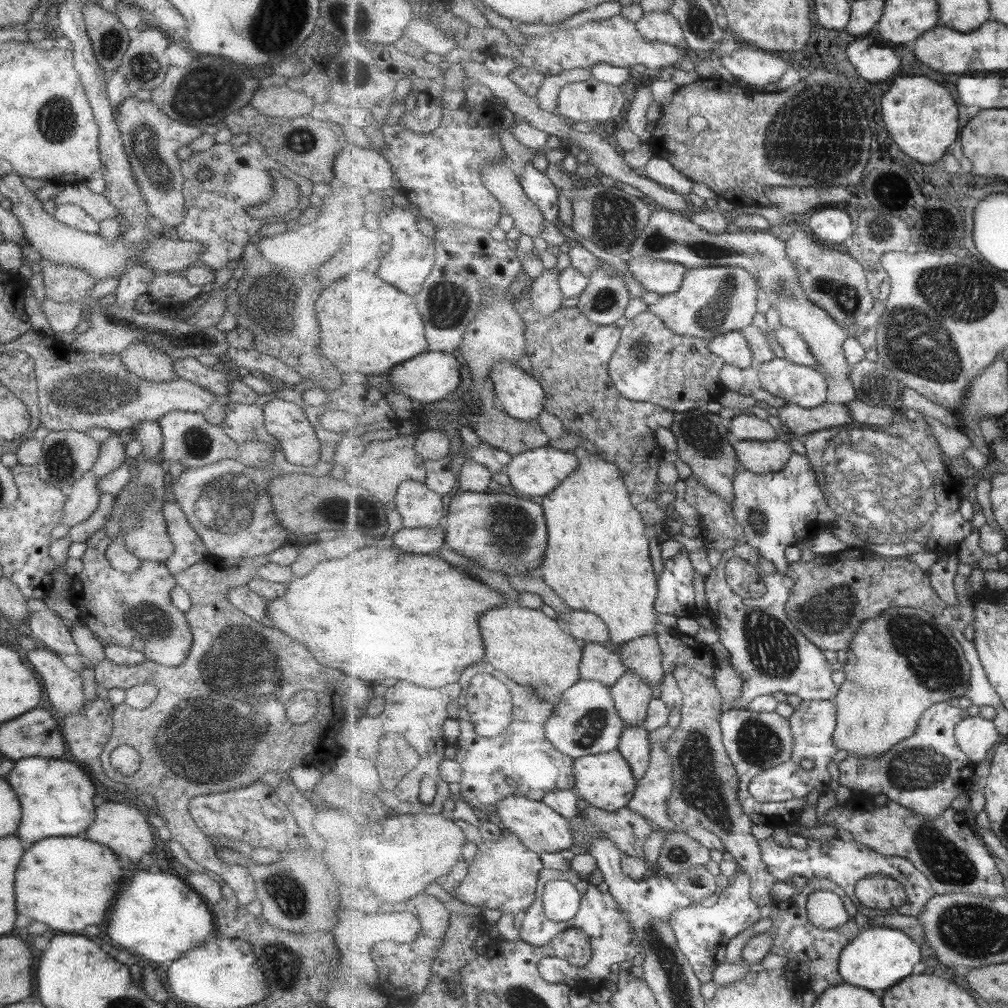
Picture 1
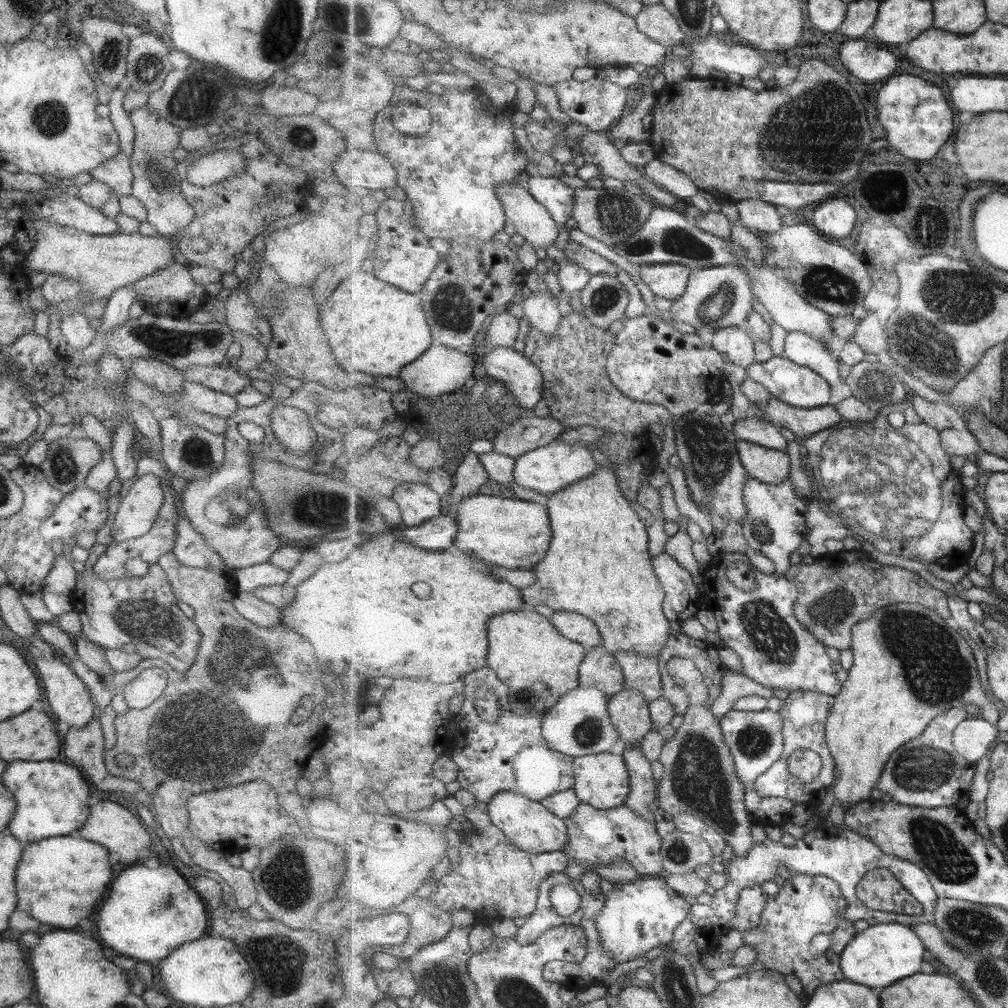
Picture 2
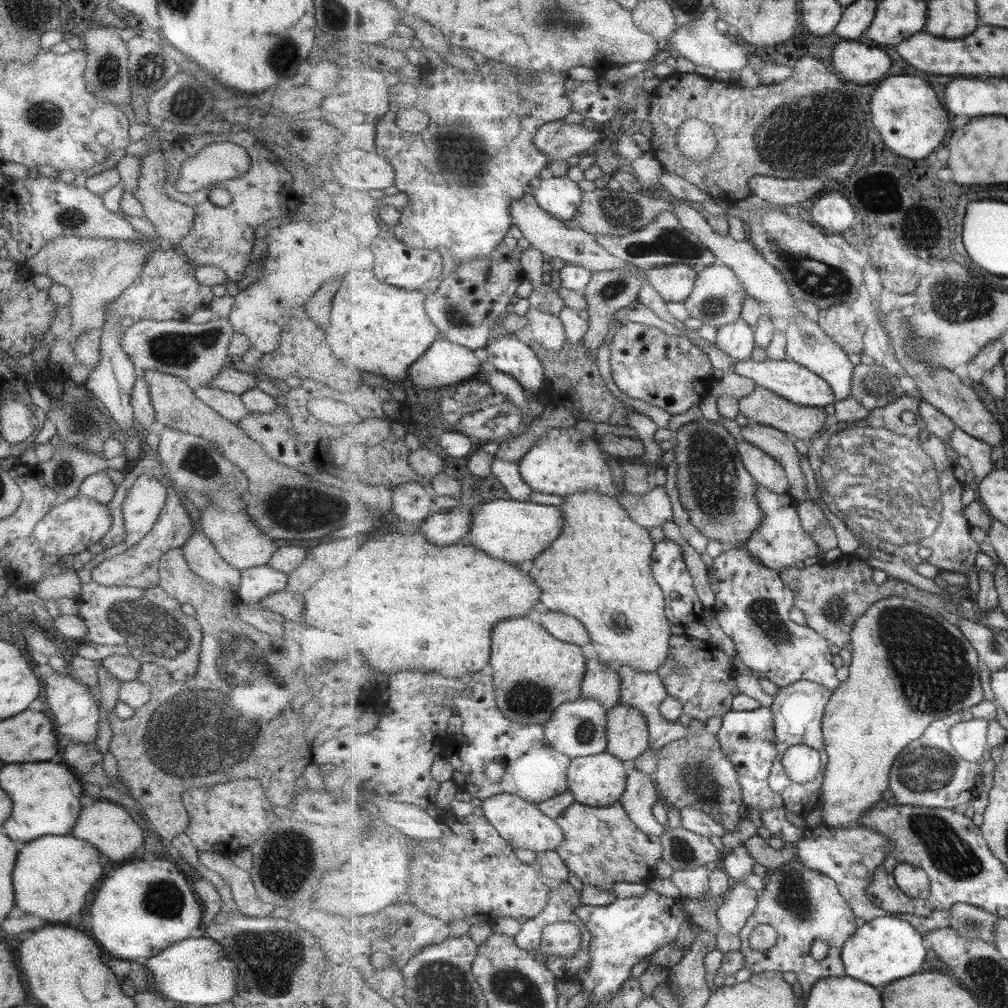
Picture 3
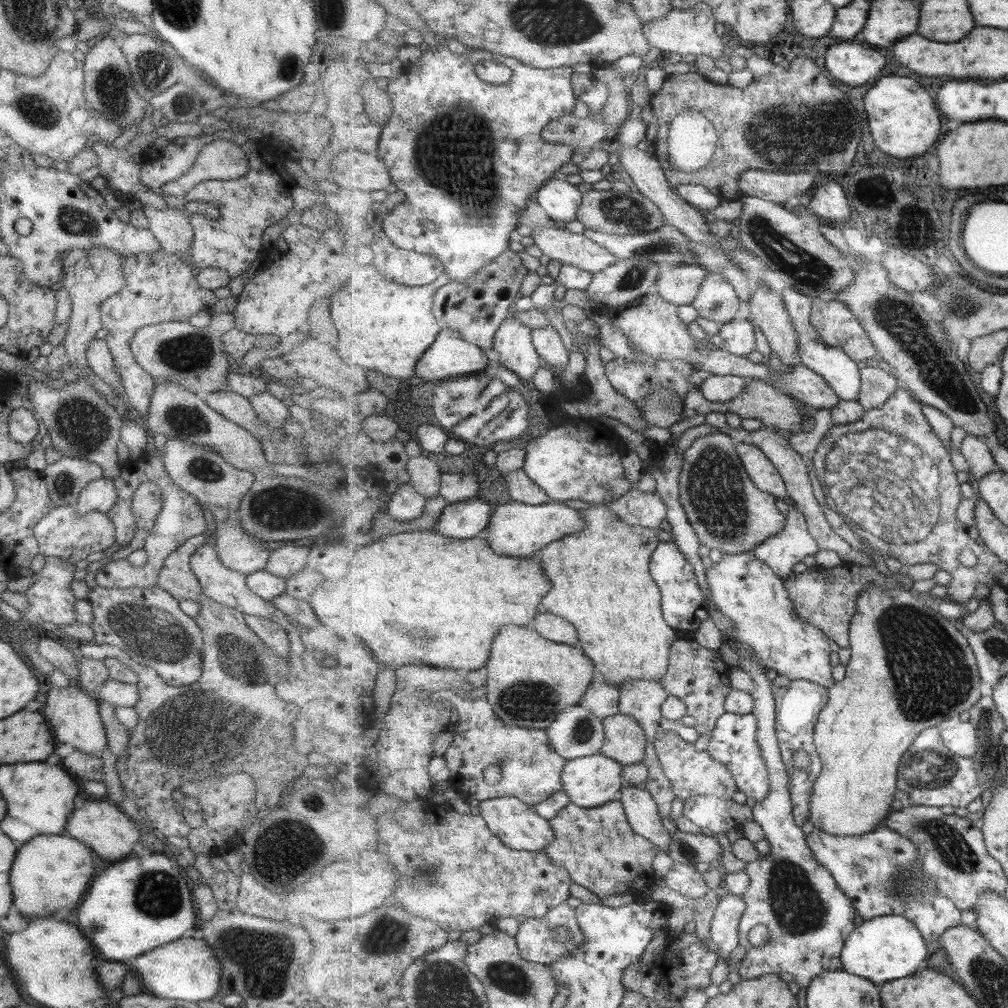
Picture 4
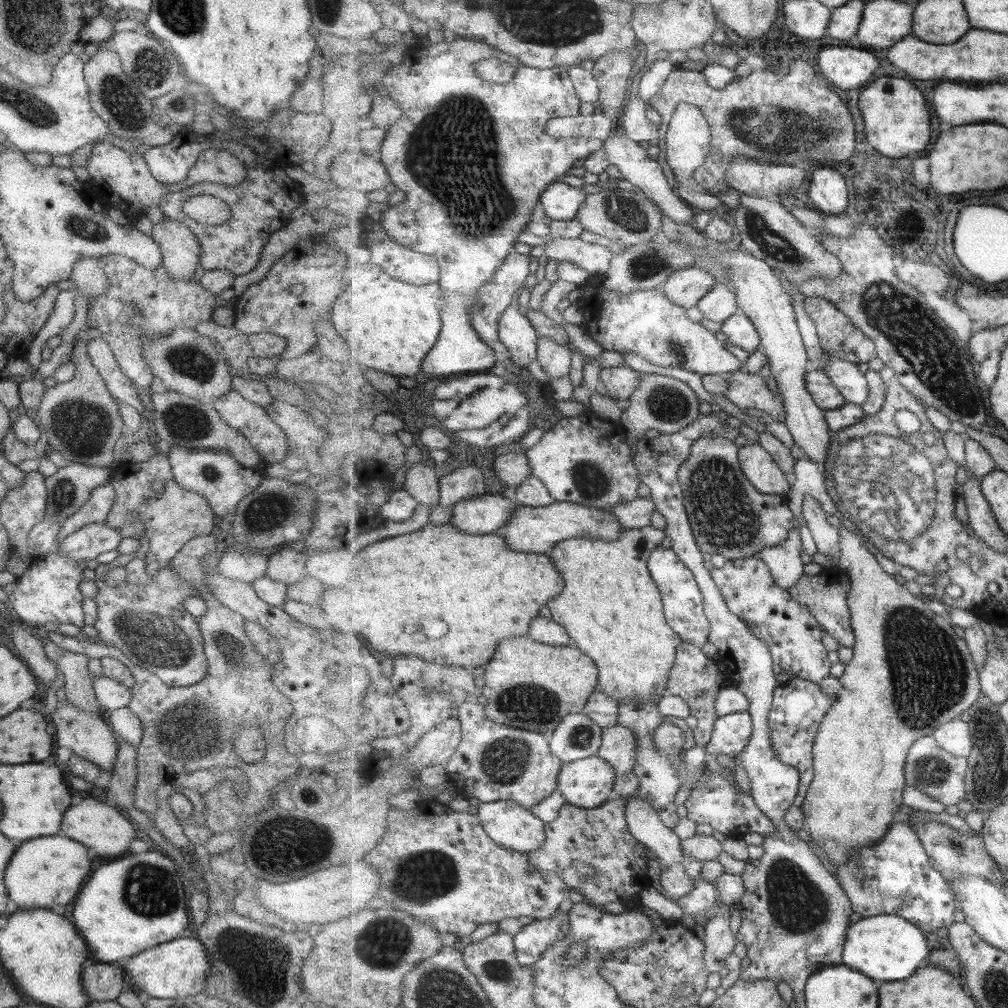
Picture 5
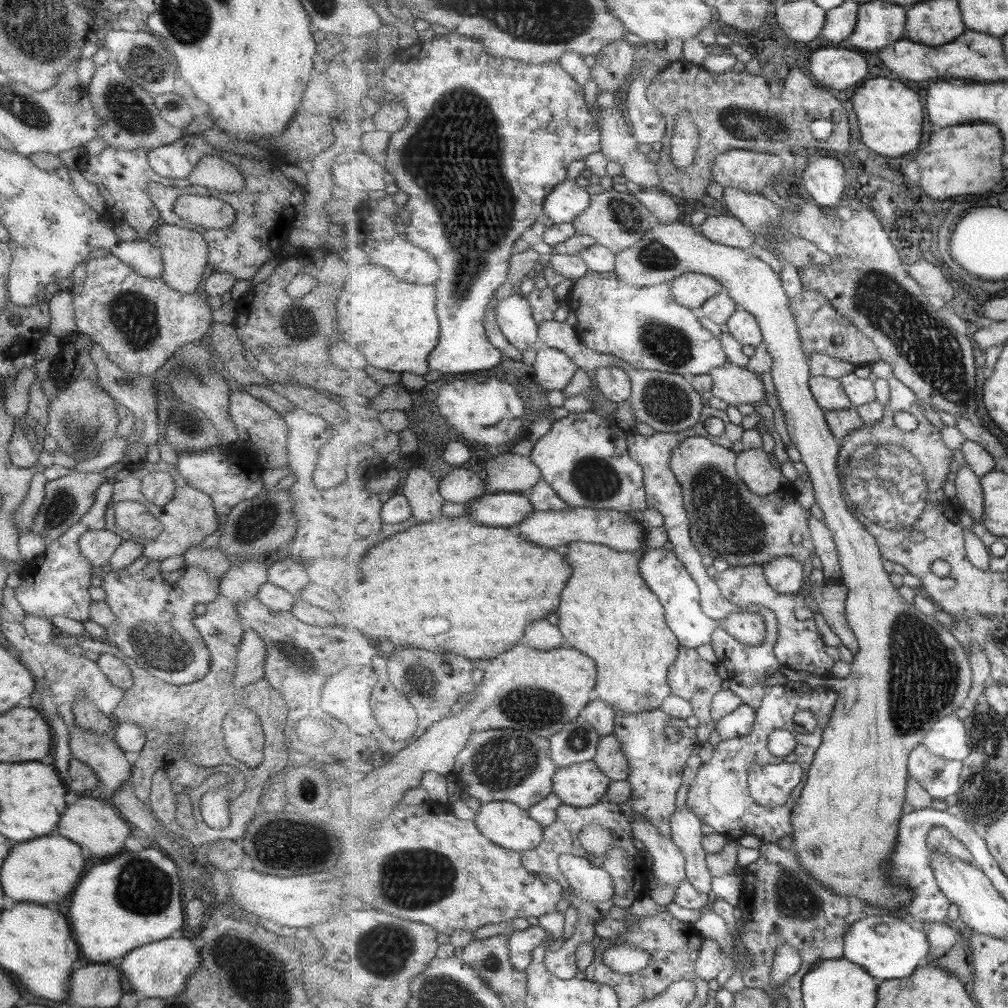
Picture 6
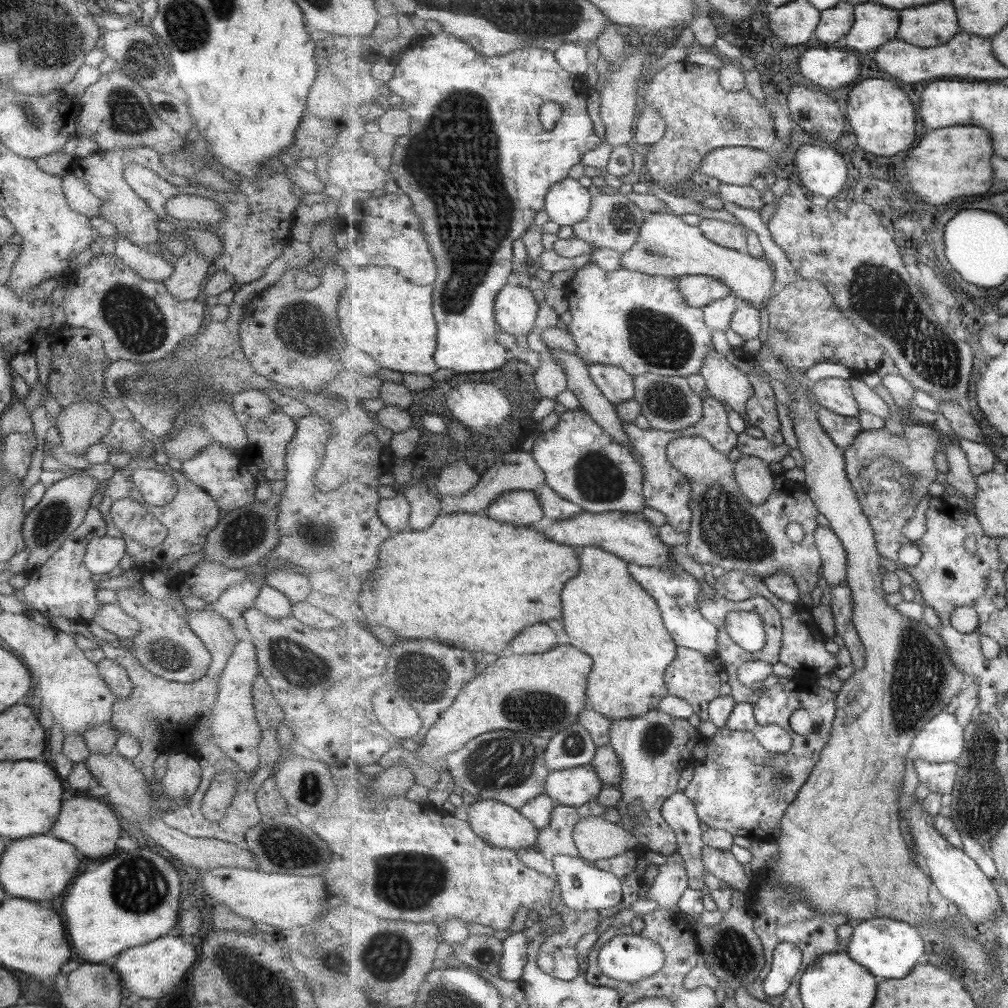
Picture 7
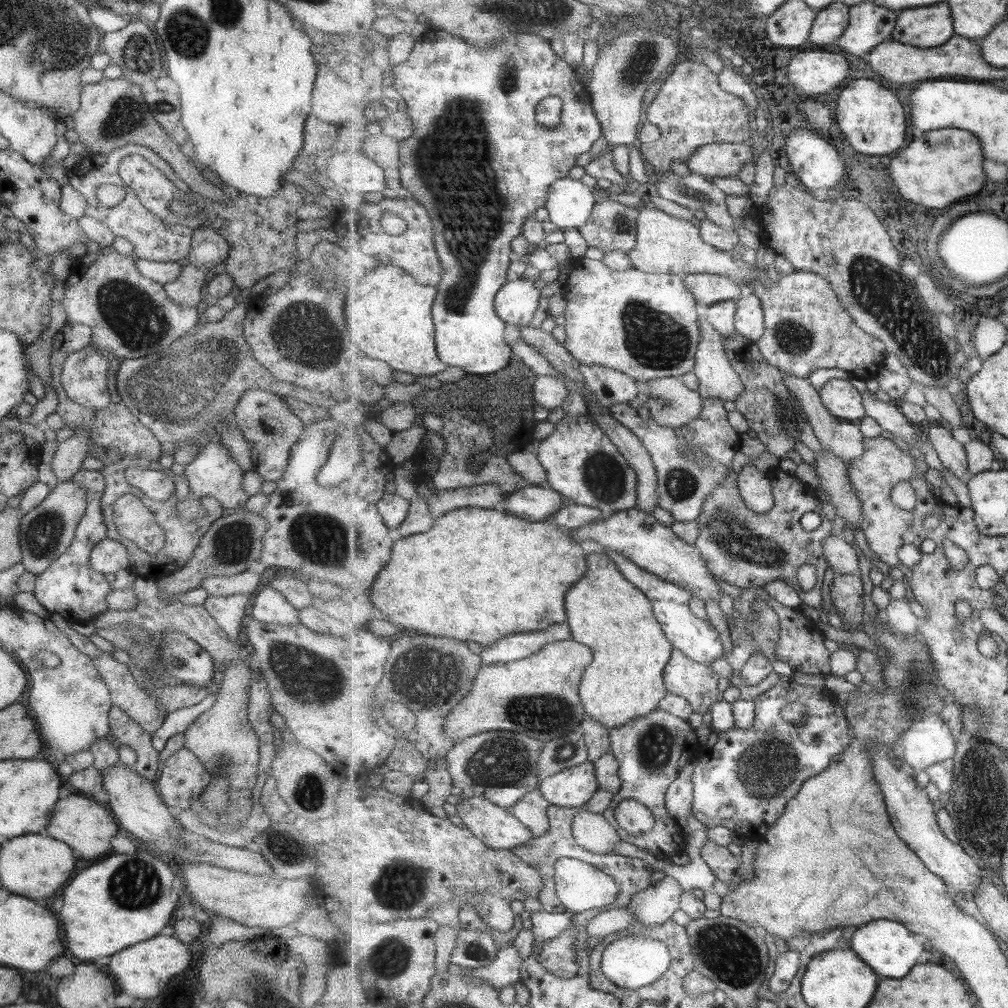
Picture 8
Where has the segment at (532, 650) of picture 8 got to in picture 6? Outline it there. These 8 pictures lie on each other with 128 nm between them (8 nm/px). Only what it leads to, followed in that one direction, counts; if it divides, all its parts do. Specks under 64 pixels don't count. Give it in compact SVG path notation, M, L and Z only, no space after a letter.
M546 619L537 620L527 628L526 635L520 642L521 645L531 646L537 650L551 651L568 646L568 642L562 630L553 626Z

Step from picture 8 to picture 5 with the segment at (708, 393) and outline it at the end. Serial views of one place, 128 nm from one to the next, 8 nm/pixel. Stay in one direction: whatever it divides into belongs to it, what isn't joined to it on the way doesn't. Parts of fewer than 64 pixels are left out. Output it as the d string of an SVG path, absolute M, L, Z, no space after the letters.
M738 370L727 374L730 387L725 397L739 408L757 408L766 411L774 420L786 422L785 404L777 392L773 394L767 382L759 374Z

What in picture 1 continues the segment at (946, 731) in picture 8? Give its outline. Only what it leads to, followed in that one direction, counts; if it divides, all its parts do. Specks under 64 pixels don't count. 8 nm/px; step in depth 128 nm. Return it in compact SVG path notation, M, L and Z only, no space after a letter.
M979 715L966 718L957 724L956 739L971 762L983 762L1000 740L996 725Z

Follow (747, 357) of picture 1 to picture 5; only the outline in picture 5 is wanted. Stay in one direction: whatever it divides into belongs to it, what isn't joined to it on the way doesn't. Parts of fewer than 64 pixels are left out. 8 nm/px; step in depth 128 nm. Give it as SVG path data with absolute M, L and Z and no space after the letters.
M741 308L722 324L721 331L732 344L748 353L757 351L762 343L758 328Z

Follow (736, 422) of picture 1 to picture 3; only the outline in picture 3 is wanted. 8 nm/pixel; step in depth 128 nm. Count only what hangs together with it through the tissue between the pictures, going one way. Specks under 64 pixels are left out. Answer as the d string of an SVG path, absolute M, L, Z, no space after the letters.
M750 422L741 428L741 439L763 449L782 462L790 476L789 495L799 503L809 499L805 491L805 476L799 467L801 455L795 448L792 436L764 424Z

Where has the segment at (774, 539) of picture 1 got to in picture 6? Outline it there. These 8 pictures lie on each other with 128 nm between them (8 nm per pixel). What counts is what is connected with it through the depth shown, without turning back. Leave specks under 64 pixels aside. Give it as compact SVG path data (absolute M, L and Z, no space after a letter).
M778 556L768 562L764 568L770 588L774 588L779 594L798 595L805 574L801 561L790 556Z

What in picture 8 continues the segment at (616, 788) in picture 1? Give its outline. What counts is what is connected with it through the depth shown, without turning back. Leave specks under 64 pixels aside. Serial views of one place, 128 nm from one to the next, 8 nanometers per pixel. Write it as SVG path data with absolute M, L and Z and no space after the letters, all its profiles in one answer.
M587 761L541 779L540 789L552 805L575 808L587 805L600 784L594 763Z

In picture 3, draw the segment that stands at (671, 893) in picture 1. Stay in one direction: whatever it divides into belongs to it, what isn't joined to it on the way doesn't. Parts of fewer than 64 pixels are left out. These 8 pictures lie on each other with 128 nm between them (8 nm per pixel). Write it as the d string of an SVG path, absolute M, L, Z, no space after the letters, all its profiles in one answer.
M649 889L644 895L615 899L602 906L579 907L579 918L592 932L591 962L588 972L578 976L583 988L591 992L589 1003L606 1001L611 995L620 991L622 984L631 977L631 968L643 962L647 956L657 952L659 948L673 944L681 932L681 926L689 921L685 913L687 905L680 898L671 898Z

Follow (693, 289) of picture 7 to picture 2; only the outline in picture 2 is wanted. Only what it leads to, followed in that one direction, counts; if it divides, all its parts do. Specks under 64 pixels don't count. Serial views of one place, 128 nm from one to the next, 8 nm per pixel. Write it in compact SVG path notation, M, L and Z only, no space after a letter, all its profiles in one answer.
M677 263L643 264L638 269L653 294L669 300L685 294L692 271L691 267Z

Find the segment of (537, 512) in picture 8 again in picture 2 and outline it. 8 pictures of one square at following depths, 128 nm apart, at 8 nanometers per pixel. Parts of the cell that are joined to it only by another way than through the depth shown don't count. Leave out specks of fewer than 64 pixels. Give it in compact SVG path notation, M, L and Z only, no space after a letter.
M450 513L439 515L421 526L401 527L398 531L405 542L425 550L443 551L455 544L459 525L454 519L454 513Z

